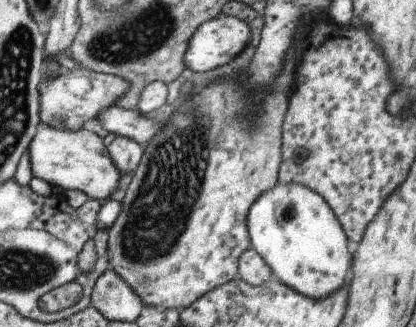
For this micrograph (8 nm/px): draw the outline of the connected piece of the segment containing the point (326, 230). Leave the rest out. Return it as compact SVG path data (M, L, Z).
M301 184L277 185L261 195L248 216L252 248L271 265L274 277L283 285L313 300L325 299L347 284L353 256L347 251L347 234L323 197Z

